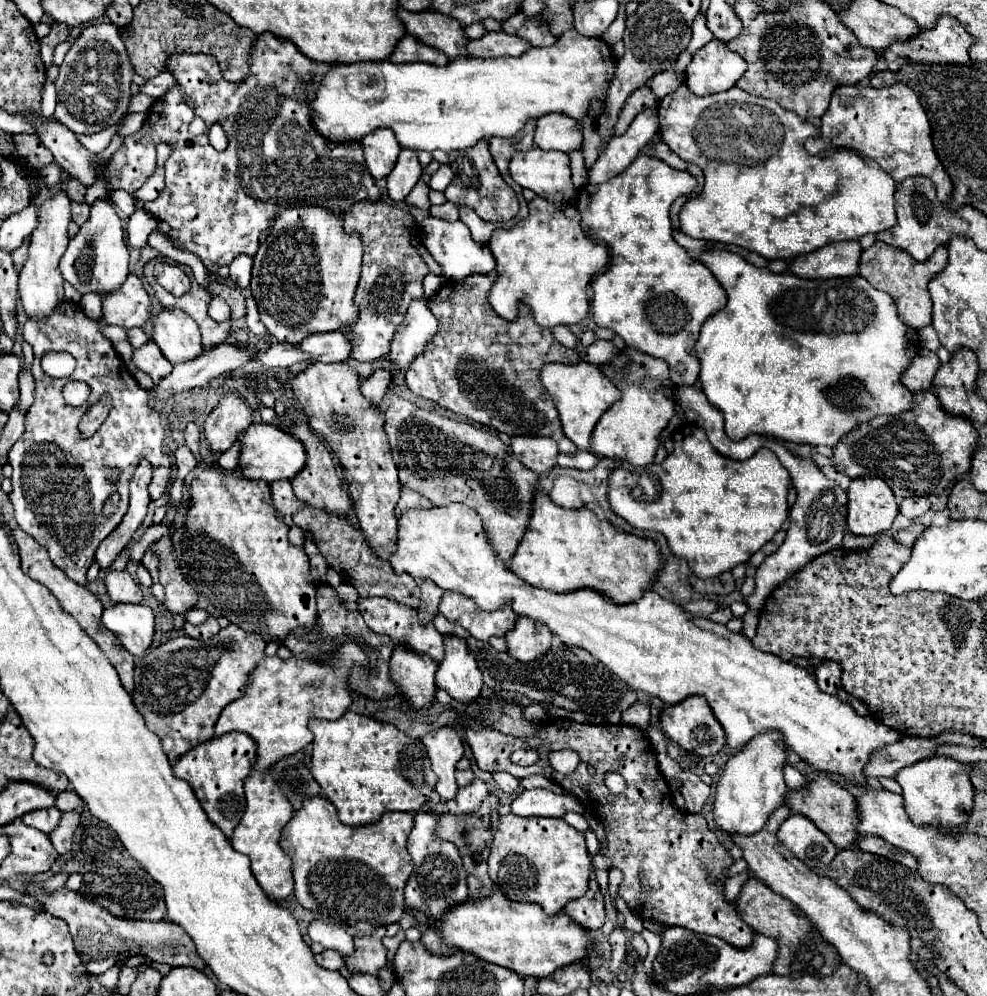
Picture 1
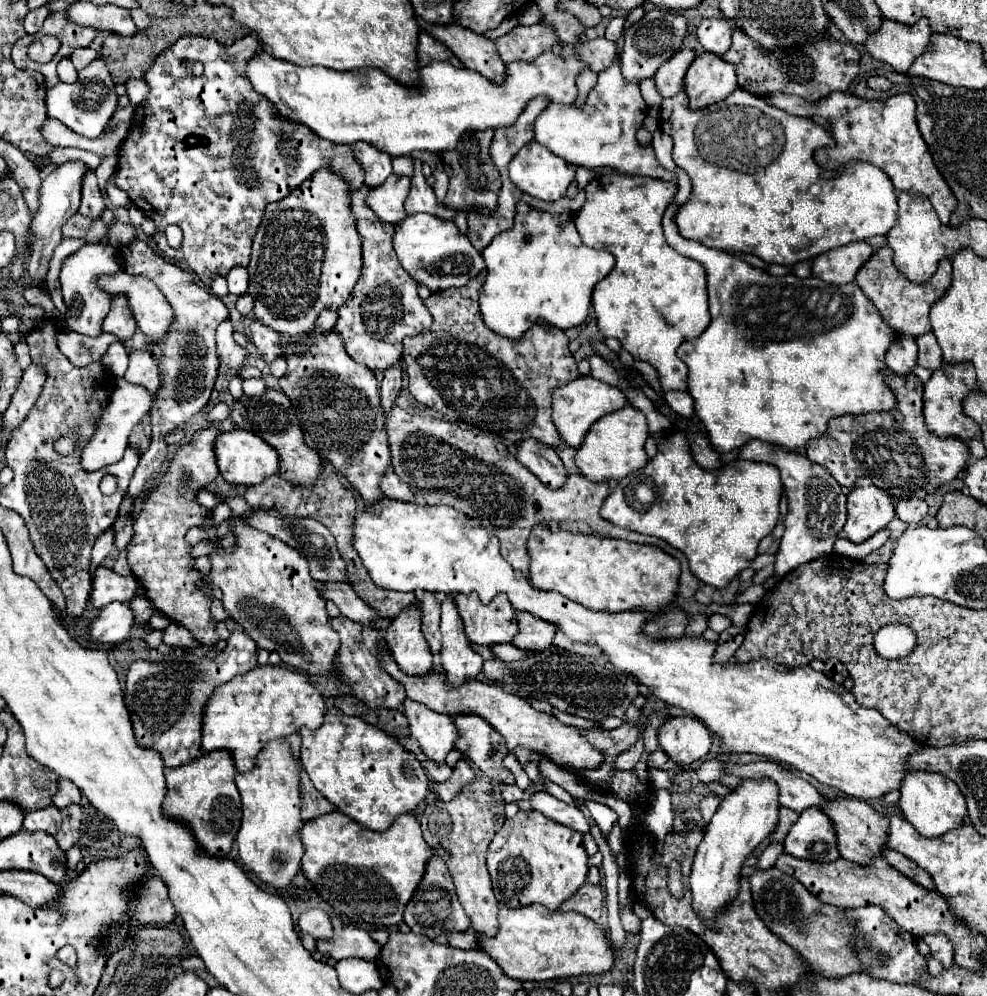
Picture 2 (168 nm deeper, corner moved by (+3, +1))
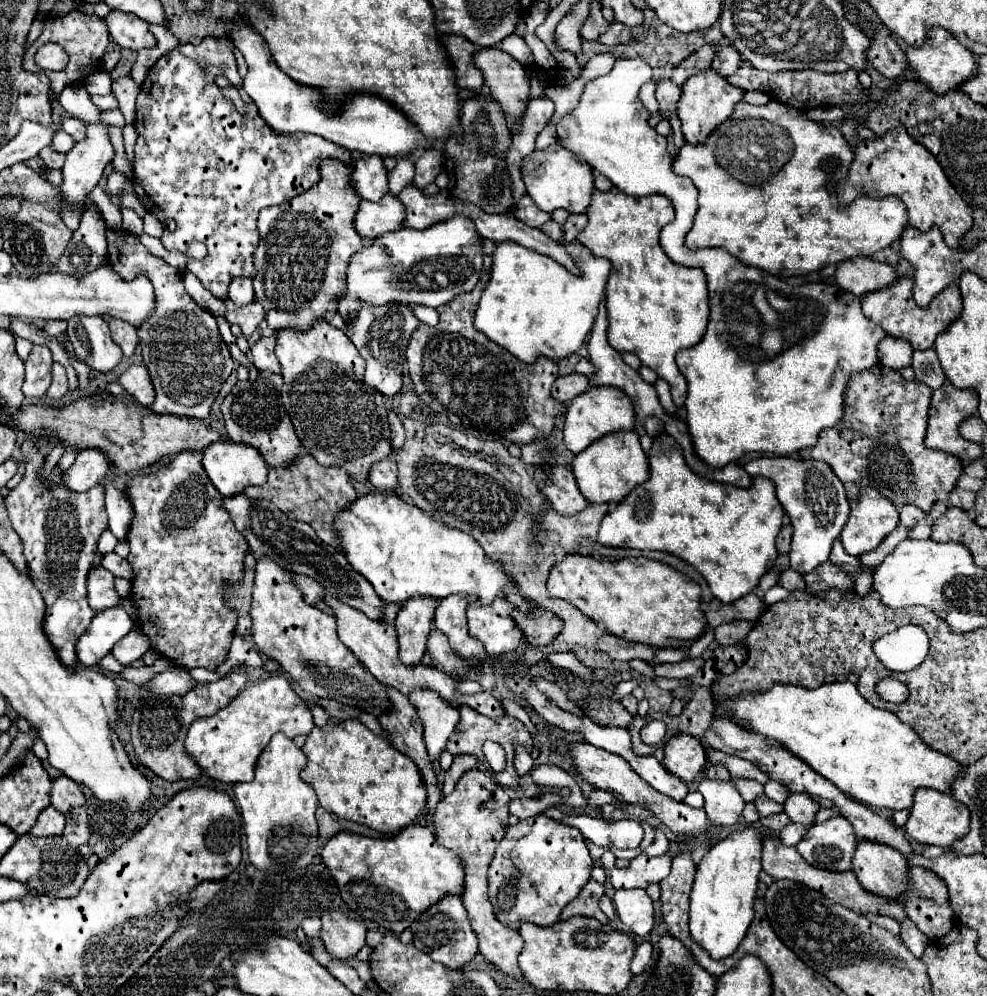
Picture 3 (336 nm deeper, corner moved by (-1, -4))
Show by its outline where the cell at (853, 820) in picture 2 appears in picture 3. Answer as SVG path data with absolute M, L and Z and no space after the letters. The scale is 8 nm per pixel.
M859 839L853 855L853 873L859 883L883 897L903 897L907 891L907 859L885 843Z

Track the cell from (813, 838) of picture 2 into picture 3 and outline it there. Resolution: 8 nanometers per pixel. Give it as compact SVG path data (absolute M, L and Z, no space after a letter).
M831 817L815 823L797 843L799 855L813 867L829 871L849 871L857 835L845 817Z

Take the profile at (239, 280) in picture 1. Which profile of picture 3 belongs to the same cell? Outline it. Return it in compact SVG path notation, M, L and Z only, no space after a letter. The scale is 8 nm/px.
M235 277L231 281L231 285L229 285L229 299L235 305L249 305L249 303L253 303L255 295L253 295L251 279L247 279L247 277Z

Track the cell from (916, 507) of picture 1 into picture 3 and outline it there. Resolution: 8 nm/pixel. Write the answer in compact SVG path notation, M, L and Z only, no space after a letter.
M905 505L905 507L901 507L899 515L901 515L901 525L907 527L907 529L913 529L917 523L921 523L921 521L927 517L927 513L921 511L921 509L915 507L915 505Z

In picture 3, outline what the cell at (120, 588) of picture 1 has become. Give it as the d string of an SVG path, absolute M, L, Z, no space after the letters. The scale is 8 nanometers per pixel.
M101 565L93 567L91 579L87 581L87 597L89 597L89 603L91 603L93 611L99 613L99 611L105 611L105 609L121 605L123 599L115 591L113 579L115 577L107 569L103 569Z

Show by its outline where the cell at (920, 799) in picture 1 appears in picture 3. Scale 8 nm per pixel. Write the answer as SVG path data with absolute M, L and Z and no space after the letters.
M917 789L905 829L907 829L909 837L921 845L939 845L939 847L947 849L955 841L959 841L967 835L969 809L963 803L959 803L957 799L953 799L953 795L949 795L949 793L941 793L937 789Z

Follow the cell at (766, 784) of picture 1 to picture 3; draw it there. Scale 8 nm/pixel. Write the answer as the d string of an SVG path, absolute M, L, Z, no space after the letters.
M743 827L711 845L697 865L697 875L691 891L689 931L693 939L709 951L713 959L729 957L741 943L751 925L753 899L757 893L757 875L761 871L765 833L755 827Z

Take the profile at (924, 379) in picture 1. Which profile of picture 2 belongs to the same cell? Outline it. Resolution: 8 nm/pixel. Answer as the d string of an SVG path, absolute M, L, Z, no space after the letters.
M899 336L885 354L887 366L895 374L909 374L917 364L917 344L913 336Z

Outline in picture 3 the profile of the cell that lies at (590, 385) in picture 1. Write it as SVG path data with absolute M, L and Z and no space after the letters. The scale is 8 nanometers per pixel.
M593 385L569 403L569 407L565 411L565 427L563 427L565 437L563 437L563 441L565 441L565 447L577 455L585 447L589 447L593 441L597 441L599 437L613 433L613 431L633 429L633 425L635 425L635 411L633 411L631 399L615 387Z

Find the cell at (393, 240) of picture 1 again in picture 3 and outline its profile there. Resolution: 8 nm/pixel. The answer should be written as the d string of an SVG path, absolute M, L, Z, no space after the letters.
M361 303L361 309L357 311L357 317L343 327L345 335L353 341L353 345L359 349L359 355L365 359L365 383L381 391L383 395L393 397L401 391L403 383L403 363L405 363L405 349L407 343L417 331L421 321L415 317L411 305L403 303L387 303L387 305L369 305Z

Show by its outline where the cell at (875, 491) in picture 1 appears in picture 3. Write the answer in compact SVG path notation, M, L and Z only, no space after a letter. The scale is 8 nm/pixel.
M863 487L841 531L841 543L847 553L863 555L873 551L897 525L899 513L895 505L873 487Z

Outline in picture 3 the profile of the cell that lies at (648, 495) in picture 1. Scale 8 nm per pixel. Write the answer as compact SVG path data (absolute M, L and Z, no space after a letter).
M661 433L653 439L653 447L649 451L649 467L651 477L637 485L617 507L601 521L597 541L607 547L633 547L633 549L651 549L651 551L667 551L689 565L693 565L703 579L709 583L711 593L721 603L733 603L739 595L747 595L759 583L759 577L765 575L775 559L775 537L781 531L781 519L785 515L777 495L773 481L767 477L755 477L749 489L741 489L729 483L717 483L699 477L689 469L685 457L681 453L679 443L667 433Z

